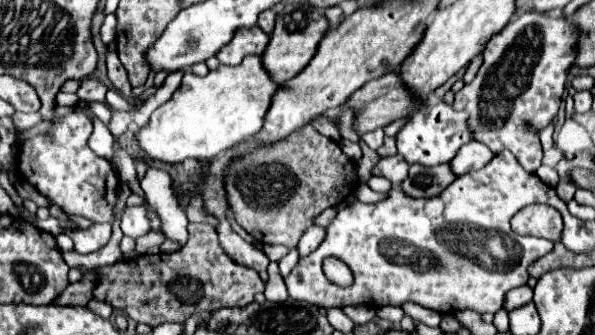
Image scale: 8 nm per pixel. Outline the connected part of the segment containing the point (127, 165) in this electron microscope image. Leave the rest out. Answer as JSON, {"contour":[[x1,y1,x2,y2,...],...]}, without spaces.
{"contour":[[115,138,113,150,115,150,115,152,113,152,111,162,113,162,113,166,117,168,121,180,131,182,131,190,135,190,135,194,141,194,141,196,143,196,143,190,141,190,141,186,139,186,139,182,137,182,137,174,135,174,135,164,137,164,137,160,135,160,131,154,127,154,127,152,119,146,117,138]]}

